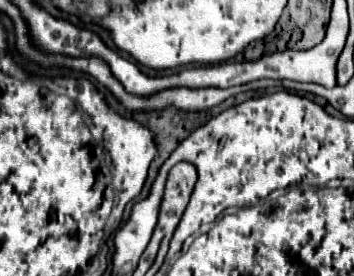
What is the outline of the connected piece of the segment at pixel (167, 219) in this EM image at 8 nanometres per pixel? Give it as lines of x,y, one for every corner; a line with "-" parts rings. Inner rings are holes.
188,162
176,164
166,178
166,186
164,186
164,196
162,196
162,204
160,204
160,214
158,214
158,222
164,222
164,238
178,226
184,208
190,200
192,188
196,184
196,168

